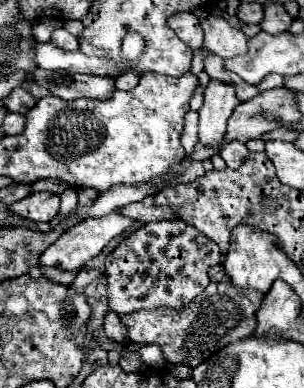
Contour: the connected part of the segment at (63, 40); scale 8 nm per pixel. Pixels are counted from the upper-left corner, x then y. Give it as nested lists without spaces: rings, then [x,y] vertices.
[[[56,29],[52,33],[52,43],[56,43],[58,47],[62,47],[66,51],[76,51],[78,49],[78,39],[72,33],[68,33],[66,29]]]

